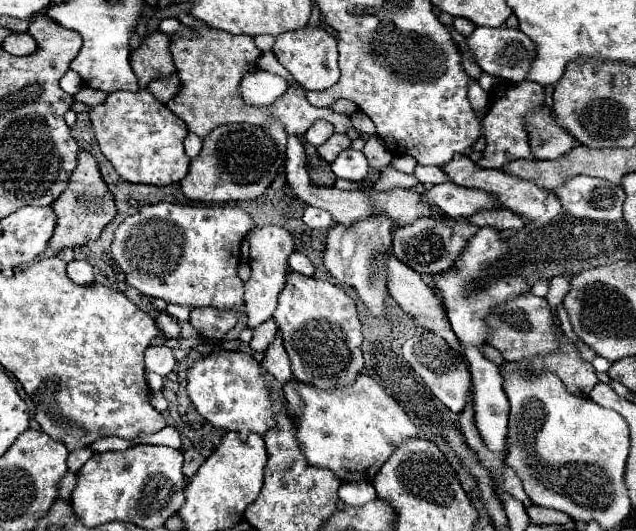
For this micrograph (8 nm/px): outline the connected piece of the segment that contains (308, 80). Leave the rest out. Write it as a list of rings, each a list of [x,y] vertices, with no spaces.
[[[300,28],[294,32],[284,32],[276,36],[276,44],[272,48],[278,62],[292,74],[292,78],[304,88],[304,90],[326,90],[332,84],[338,82],[340,70],[338,70],[338,50],[336,40],[324,30],[324,28]]]

